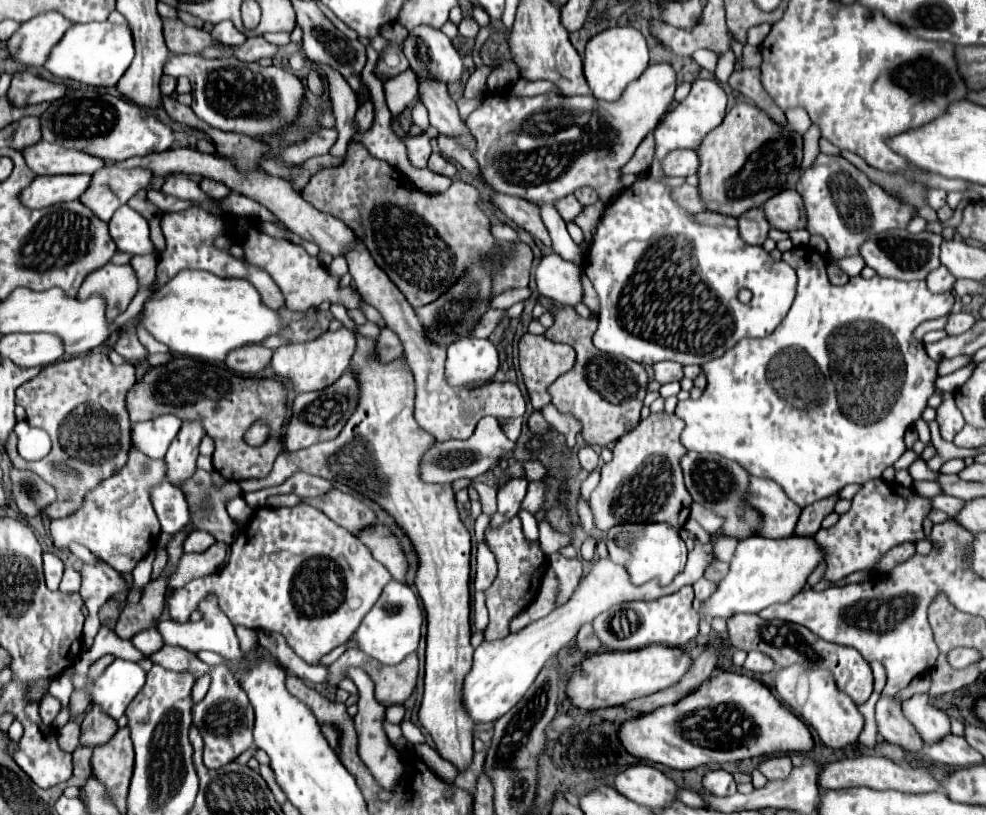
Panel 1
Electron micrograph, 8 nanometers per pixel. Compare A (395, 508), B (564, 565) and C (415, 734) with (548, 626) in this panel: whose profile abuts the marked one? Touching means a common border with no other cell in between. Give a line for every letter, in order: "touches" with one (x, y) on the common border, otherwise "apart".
A: touches (462, 692)
B: touches (574, 590)
C: apart

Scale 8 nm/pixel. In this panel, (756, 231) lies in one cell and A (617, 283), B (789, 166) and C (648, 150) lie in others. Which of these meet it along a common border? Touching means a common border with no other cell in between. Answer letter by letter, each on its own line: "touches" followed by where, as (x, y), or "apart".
A: touches (744, 240)
B: touches (748, 210)
C: apart

